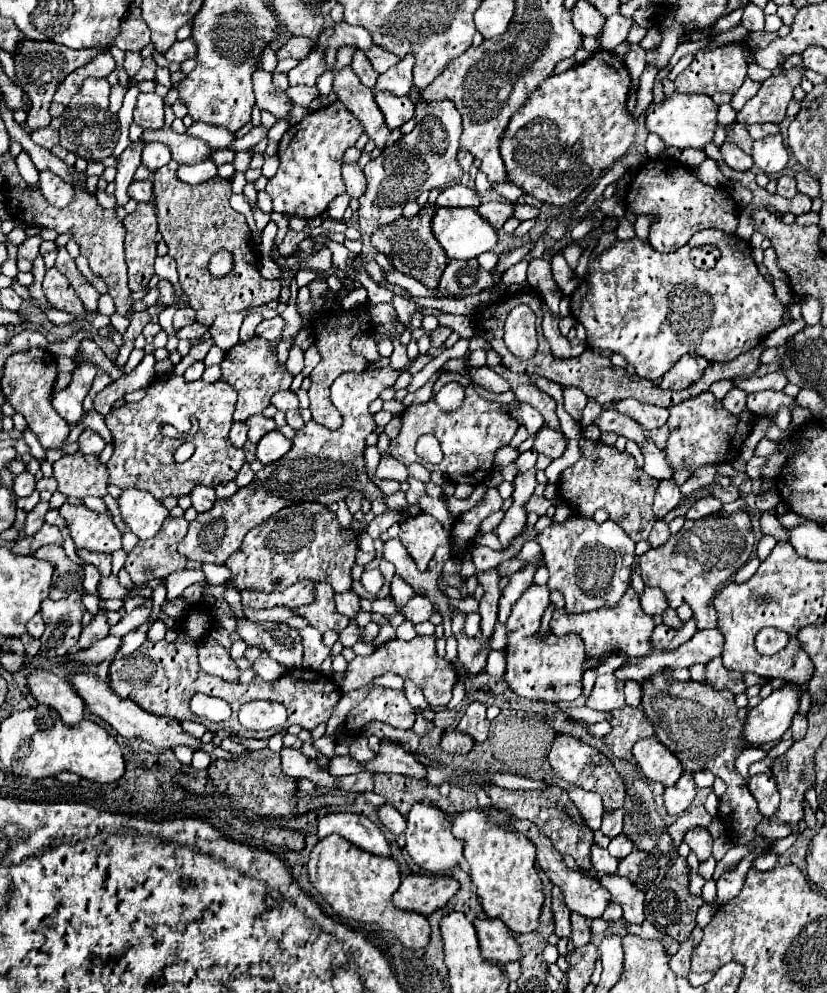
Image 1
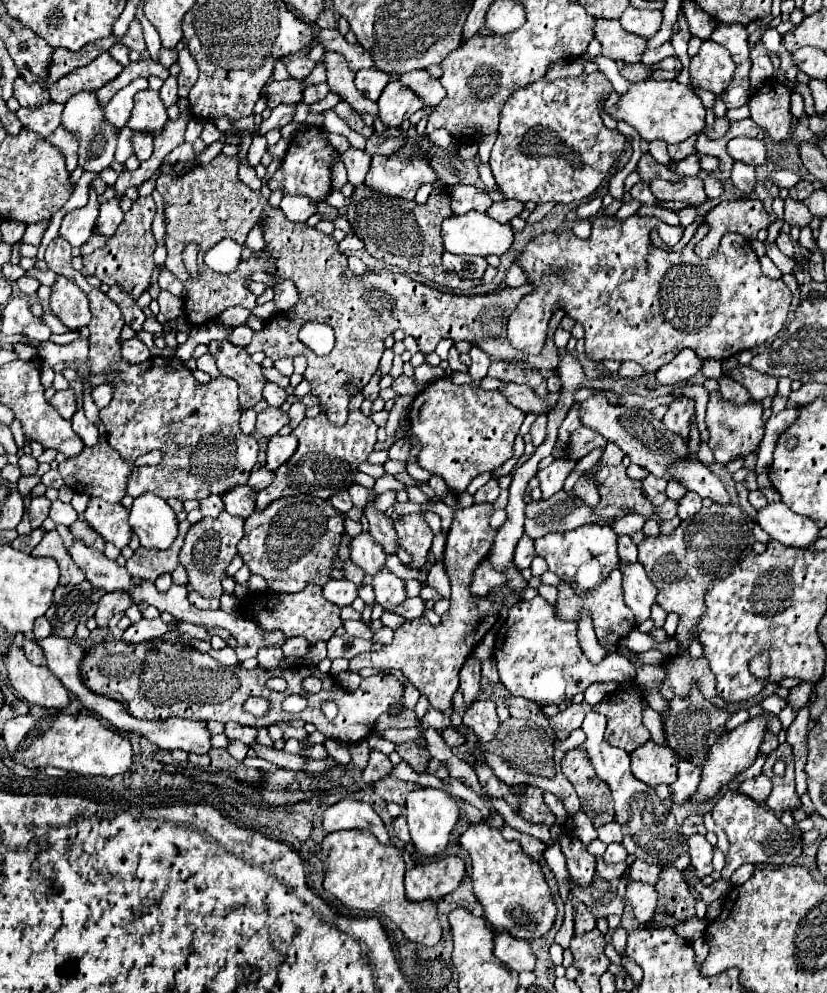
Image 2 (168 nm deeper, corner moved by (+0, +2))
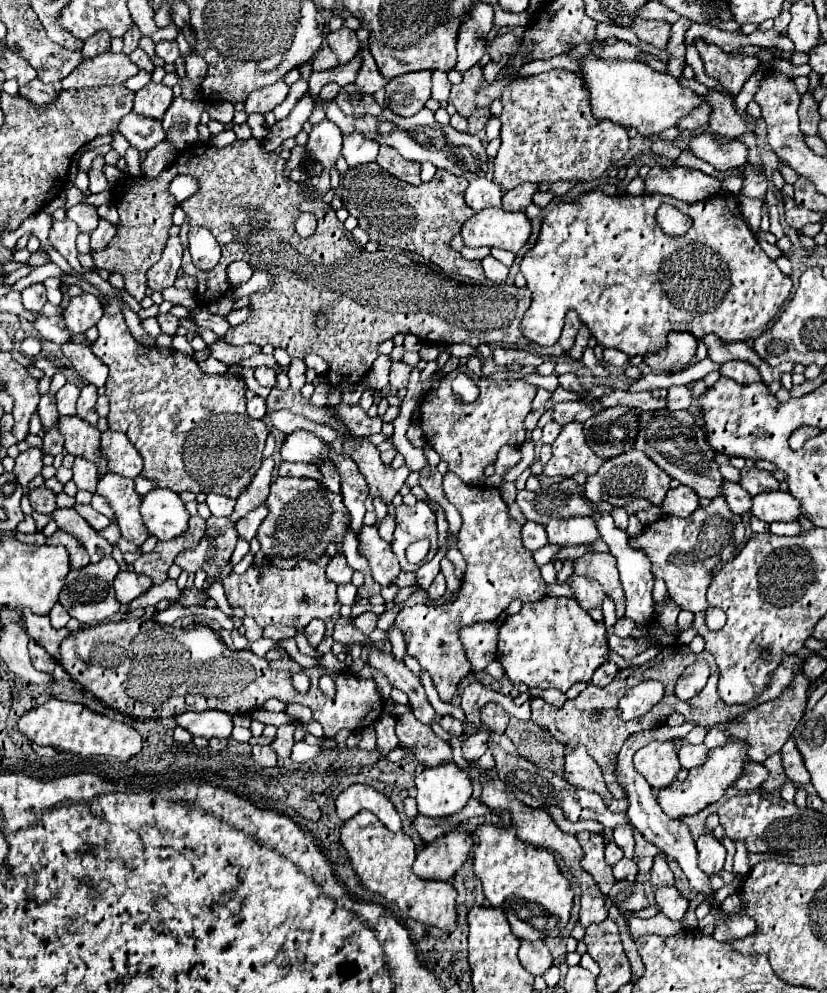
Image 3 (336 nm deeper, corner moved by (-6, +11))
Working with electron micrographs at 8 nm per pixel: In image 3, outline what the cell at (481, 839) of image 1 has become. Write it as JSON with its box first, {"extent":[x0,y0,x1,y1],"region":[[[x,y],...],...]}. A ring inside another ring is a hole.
{"extent":[474,824,574,940],"region":[[[482,824],[476,828],[478,846],[474,850],[474,872],[482,880],[484,896],[492,906],[502,908],[508,916],[512,932],[522,940],[546,940],[560,936],[570,922],[574,906],[574,890],[566,876],[562,876],[554,856],[522,842],[516,836],[516,828],[502,828]]]}

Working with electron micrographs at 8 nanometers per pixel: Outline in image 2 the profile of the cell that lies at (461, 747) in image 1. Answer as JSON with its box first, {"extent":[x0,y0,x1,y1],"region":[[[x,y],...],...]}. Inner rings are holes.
{"extent":[442,727,466,747],"region":[[[448,727],[448,729],[442,731],[442,739],[444,739],[450,747],[462,747],[462,745],[466,743],[466,735],[460,733],[460,731],[456,731],[456,729],[452,729],[452,727]]]}

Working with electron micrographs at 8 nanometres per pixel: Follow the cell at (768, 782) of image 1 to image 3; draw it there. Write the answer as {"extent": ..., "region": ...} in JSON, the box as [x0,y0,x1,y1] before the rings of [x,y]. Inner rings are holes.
{"extent":[734,762,766,792],"region":[[[746,762],[742,776],[734,782],[736,790],[748,792],[748,790],[758,790],[762,786],[762,782],[766,780],[766,768],[764,764],[756,764],[756,762]]]}

